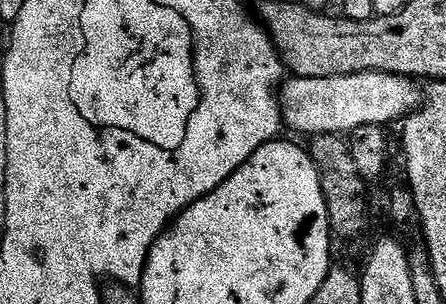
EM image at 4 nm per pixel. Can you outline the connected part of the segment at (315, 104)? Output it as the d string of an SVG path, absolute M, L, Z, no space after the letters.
M358 73L357 75L337 75L333 79L305 79L291 77L284 80L278 95L279 108L283 110L283 120L286 128L296 129L299 133L308 133L308 138L314 139L334 133L349 135L357 127L366 125L390 126L390 121L402 122L407 114L416 112L421 101L420 90L415 90L416 82L395 73Z

